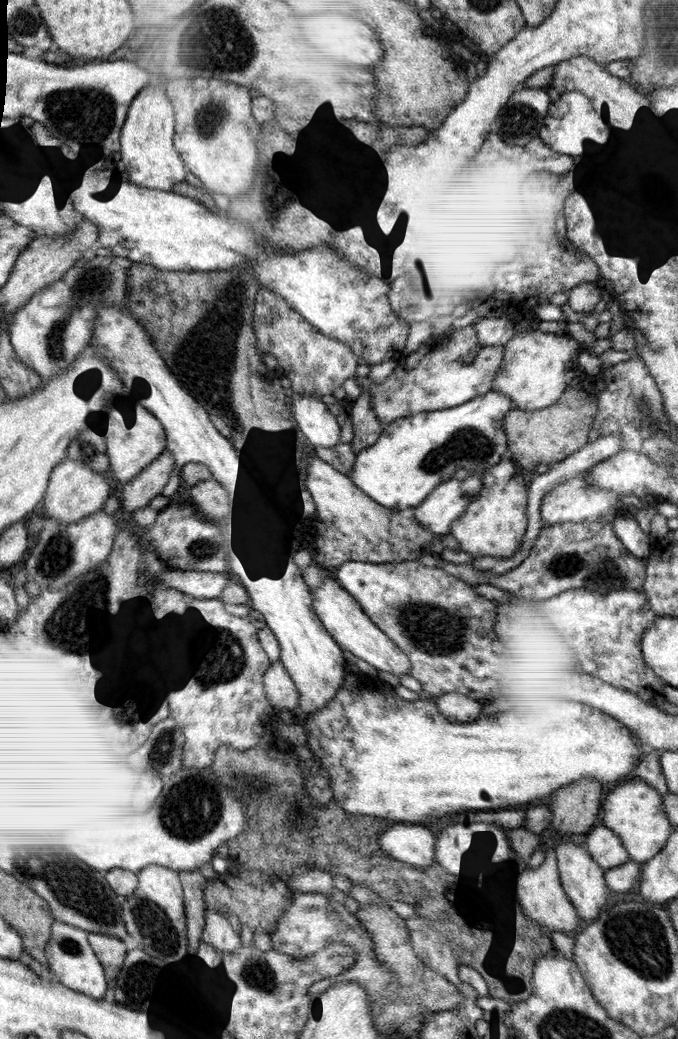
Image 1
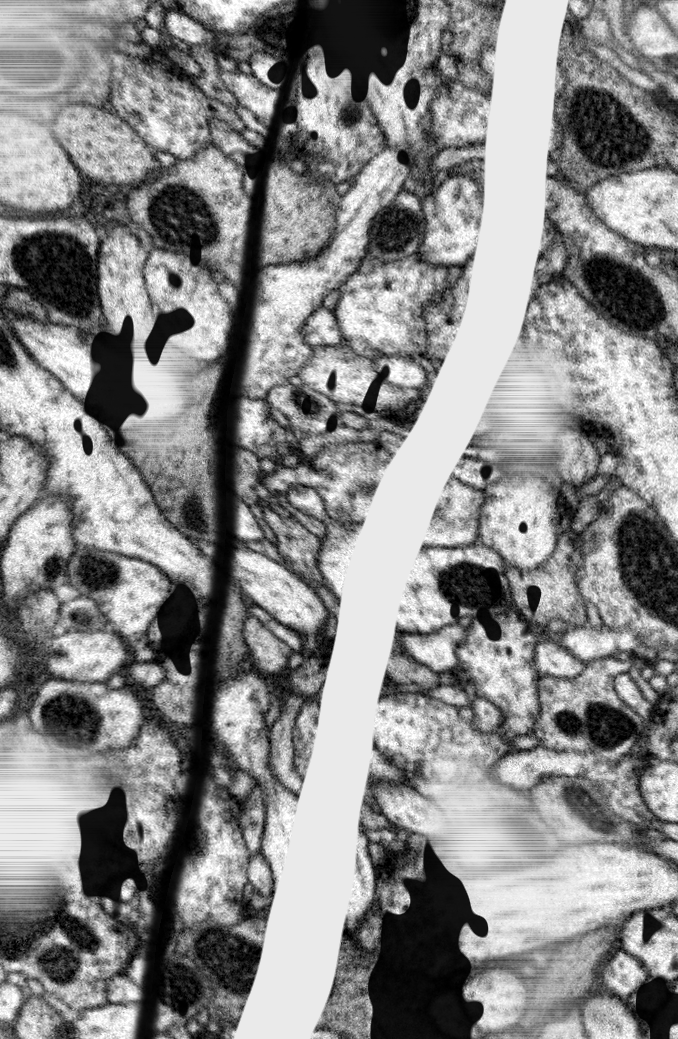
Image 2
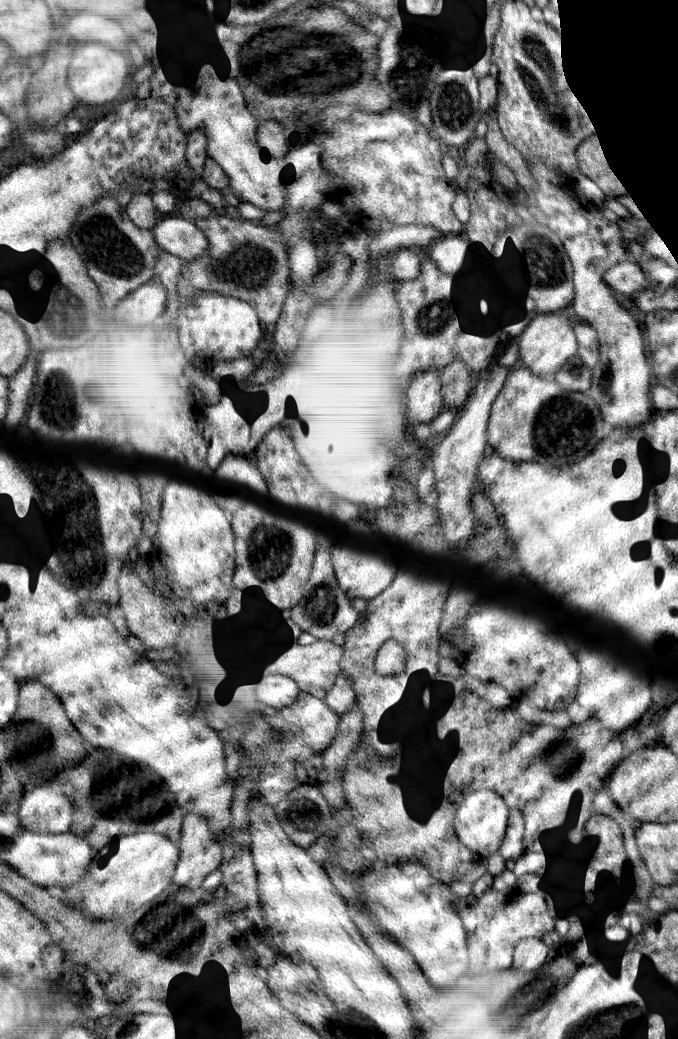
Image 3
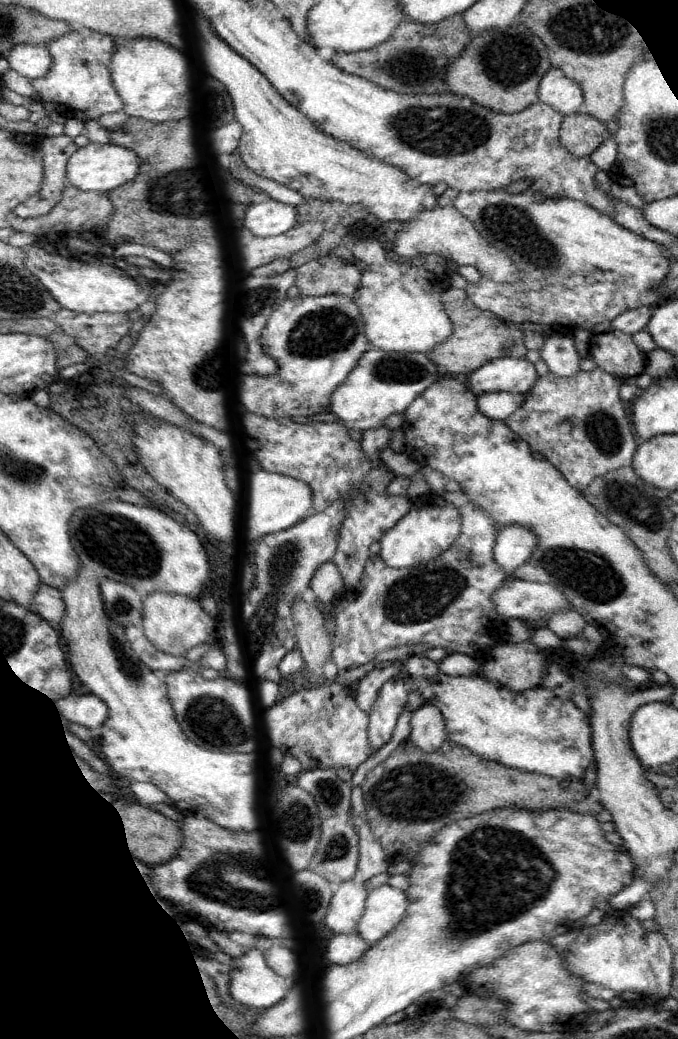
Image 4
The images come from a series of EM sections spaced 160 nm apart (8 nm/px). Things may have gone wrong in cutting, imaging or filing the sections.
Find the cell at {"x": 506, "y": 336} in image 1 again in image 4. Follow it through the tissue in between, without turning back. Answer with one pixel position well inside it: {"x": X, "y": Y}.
{"x": 320, "y": 277}

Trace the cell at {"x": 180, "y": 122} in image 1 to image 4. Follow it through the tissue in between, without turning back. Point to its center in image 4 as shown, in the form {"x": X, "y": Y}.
{"x": 88, "y": 288}

